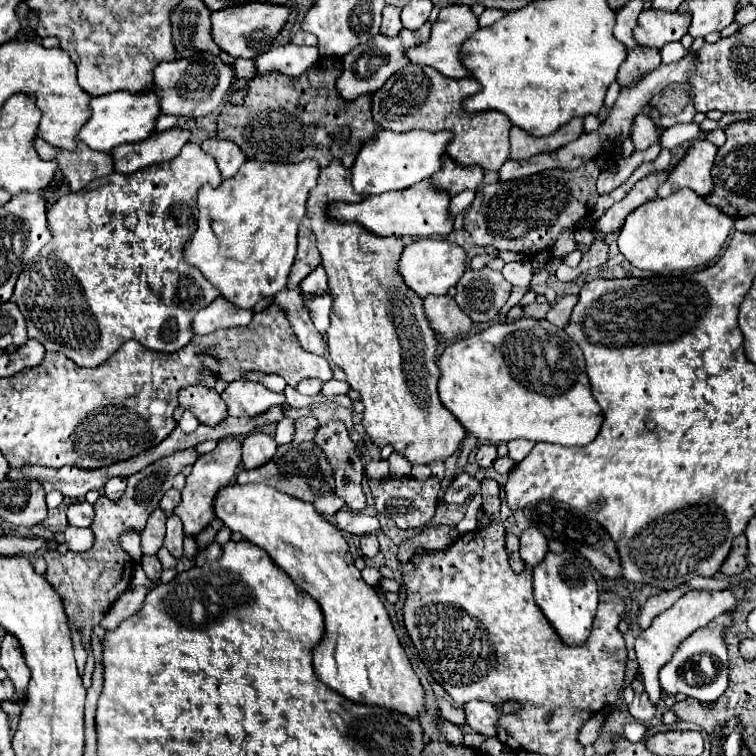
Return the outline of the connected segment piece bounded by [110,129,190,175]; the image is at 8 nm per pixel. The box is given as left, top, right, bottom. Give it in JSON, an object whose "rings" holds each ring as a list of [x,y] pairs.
{"rings":[[[170,129],[156,133],[140,143],[120,145],[110,153],[114,159],[114,171],[122,175],[132,175],[148,165],[168,161],[180,153],[180,149],[184,147],[184,143],[188,143],[188,139],[190,139],[188,131]]]}

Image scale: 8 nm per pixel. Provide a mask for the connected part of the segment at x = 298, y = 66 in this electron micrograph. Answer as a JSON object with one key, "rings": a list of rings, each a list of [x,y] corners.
{"rings":[[[292,43],[282,47],[272,47],[266,53],[260,53],[256,57],[256,69],[260,73],[266,71],[280,71],[288,77],[302,75],[308,67],[312,67],[318,59],[316,47],[296,47]]]}

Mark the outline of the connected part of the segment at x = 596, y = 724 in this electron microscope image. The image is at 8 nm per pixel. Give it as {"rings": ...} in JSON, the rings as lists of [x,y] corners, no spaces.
{"rings":[[[592,715],[592,717],[584,723],[584,727],[580,729],[580,733],[578,733],[580,745],[590,745],[590,743],[594,743],[596,737],[598,737],[598,731],[600,731],[600,725],[602,725],[602,723],[604,723],[604,719],[602,719],[600,715]]]}

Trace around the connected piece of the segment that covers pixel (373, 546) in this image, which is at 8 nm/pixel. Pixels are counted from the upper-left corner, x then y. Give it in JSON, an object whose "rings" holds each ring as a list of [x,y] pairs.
{"rings":[[[362,535],[360,537],[360,549],[364,557],[374,557],[378,553],[378,539],[376,535]]]}

